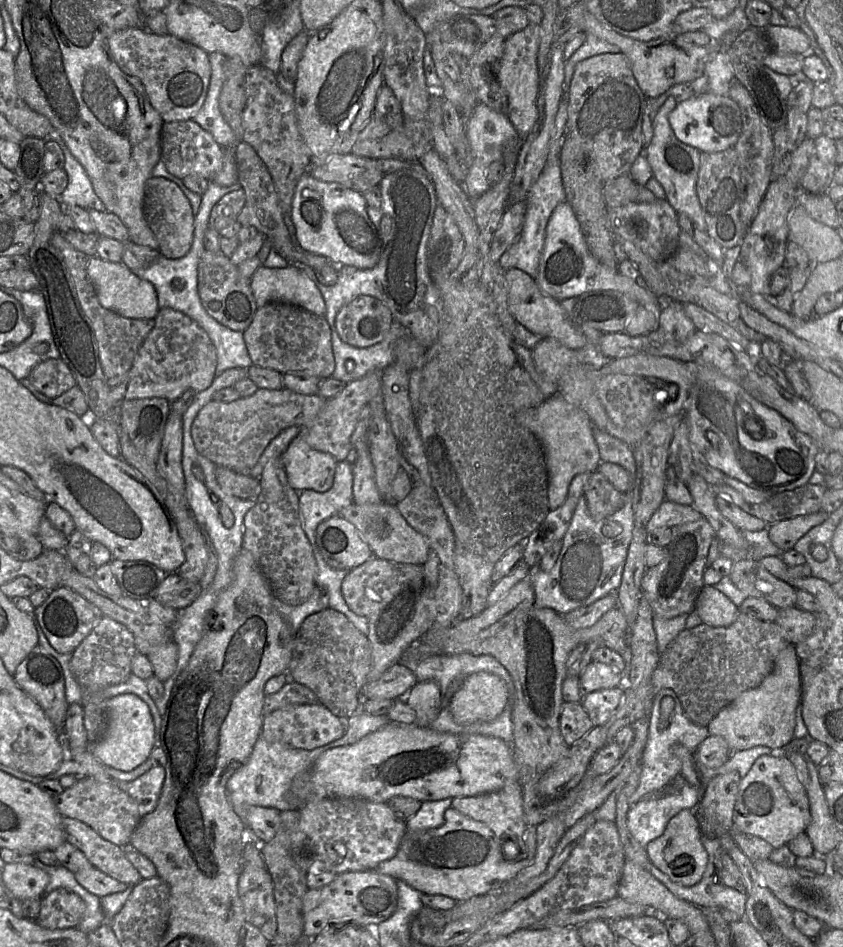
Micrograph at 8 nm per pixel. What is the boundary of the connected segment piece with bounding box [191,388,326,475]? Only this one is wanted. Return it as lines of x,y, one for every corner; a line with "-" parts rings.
259,388
249,397
232,402
209,401
191,425
191,437
199,454
238,474
248,475
268,444
291,426
311,423
325,404
319,395
303,395
288,389

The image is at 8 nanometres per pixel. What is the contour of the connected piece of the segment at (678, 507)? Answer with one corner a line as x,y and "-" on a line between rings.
665,499
645,524
645,530
648,534
659,528
673,528
701,517
693,505
682,505

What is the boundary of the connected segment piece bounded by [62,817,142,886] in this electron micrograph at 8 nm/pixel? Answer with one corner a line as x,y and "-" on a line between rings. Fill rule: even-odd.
63,817
62,824
66,841
79,848
94,867
128,886
142,880
138,870
126,857
123,847
104,839
77,819

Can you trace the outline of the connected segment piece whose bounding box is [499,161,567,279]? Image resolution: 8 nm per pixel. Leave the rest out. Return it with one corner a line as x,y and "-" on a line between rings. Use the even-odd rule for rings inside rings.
560,161
545,164
539,177
528,192
526,200
527,211
520,237
504,252
499,260
499,266
503,271
517,268
526,272
532,278
536,278
545,244
546,228
549,219
557,205
566,201
566,199

